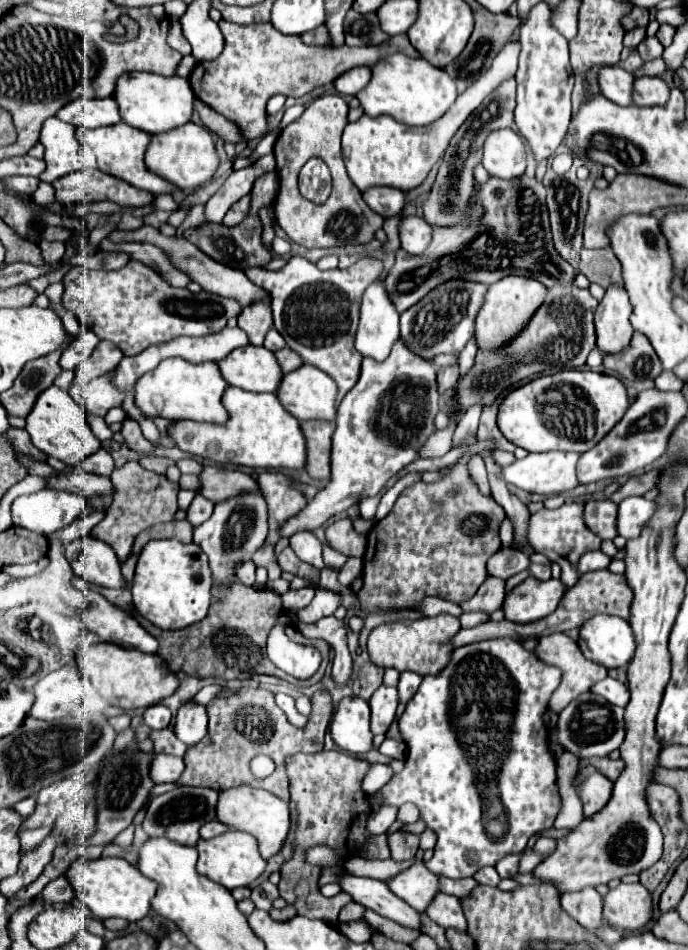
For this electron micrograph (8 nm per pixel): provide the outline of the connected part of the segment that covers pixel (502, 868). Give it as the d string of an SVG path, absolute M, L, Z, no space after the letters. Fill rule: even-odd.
M509 854L509 858L505 858L499 866L495 866L501 878L513 878L519 874L519 856Z

